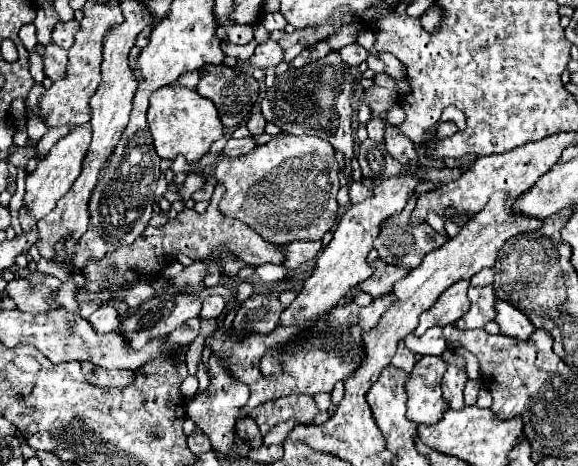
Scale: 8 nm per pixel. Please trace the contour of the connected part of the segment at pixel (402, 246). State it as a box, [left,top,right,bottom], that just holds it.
[373,197,449,269]

